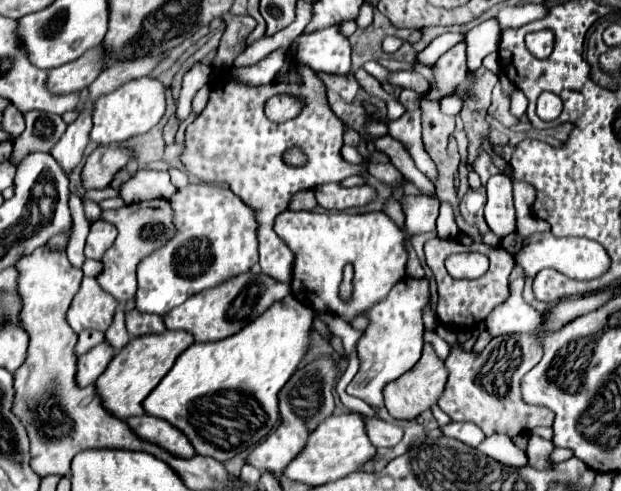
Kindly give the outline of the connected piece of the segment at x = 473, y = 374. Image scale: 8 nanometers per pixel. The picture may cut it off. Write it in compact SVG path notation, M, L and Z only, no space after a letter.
M439 324L437 334L447 340L453 350L445 360L449 380L437 406L455 422L465 420L477 424L487 436L499 432L515 436L529 432L535 426L551 426L555 416L545 406L531 406L521 398L521 378L541 360L543 350L537 338L527 334L505 334L493 338L483 352L463 352L457 348L457 334L447 326Z

